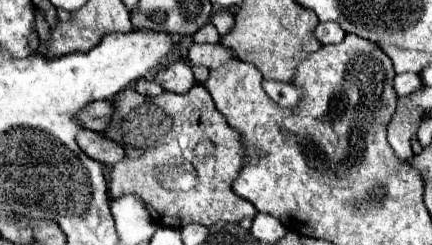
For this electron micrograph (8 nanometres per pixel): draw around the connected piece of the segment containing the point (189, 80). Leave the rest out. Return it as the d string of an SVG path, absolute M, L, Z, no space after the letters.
M174 61L166 67L160 67L156 73L156 83L170 93L186 93L196 85L196 79L190 71L190 65L184 61Z

